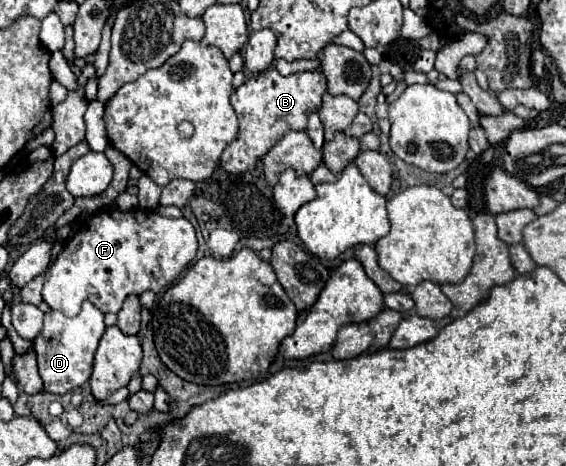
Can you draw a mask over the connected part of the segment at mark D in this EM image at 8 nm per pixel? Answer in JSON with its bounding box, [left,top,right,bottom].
[35,302,105,394]

